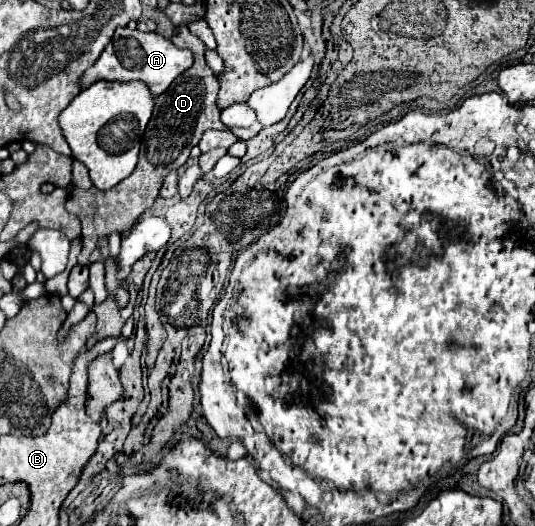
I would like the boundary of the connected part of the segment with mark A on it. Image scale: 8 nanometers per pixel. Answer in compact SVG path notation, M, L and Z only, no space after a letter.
M117 28L111 42L105 46L103 54L95 60L93 66L89 66L83 76L79 78L81 88L89 88L91 84L99 80L111 80L111 82L145 82L147 88L151 90L153 96L163 94L171 82L185 72L193 64L193 54L191 50L181 50L173 46L171 40L159 36L157 32L139 32L139 30L129 30L129 28Z

